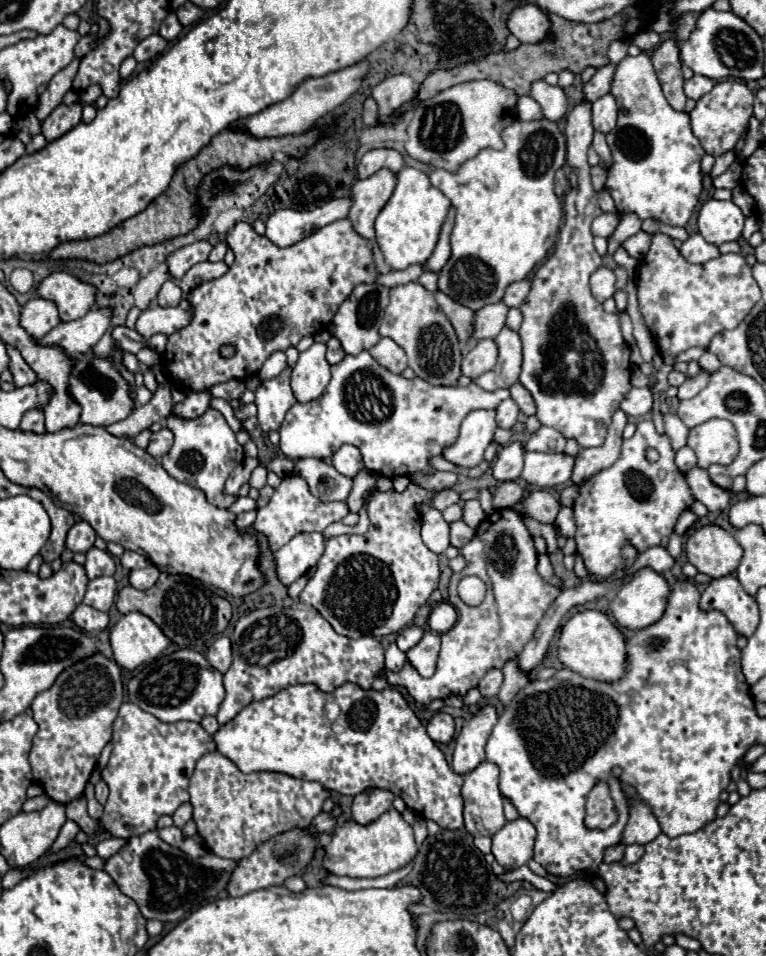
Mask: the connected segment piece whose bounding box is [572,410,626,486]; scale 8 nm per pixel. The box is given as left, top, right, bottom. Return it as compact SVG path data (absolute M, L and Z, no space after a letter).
M616 410L612 424L608 428L606 442L598 448L582 448L576 454L576 468L572 468L574 484L580 486L584 480L592 478L596 472L604 470L604 468L610 468L618 460L624 426L626 426L626 414L622 410Z

